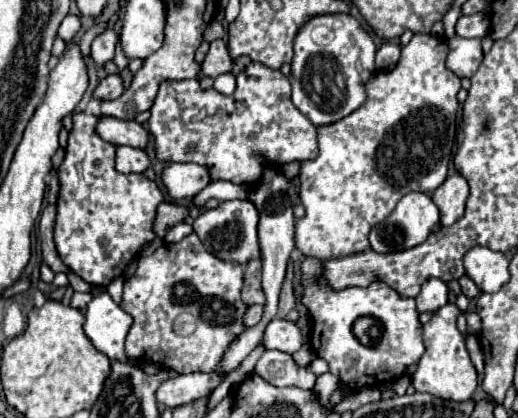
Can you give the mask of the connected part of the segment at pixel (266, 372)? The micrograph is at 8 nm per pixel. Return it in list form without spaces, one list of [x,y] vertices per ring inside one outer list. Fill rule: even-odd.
[[[264,351],[254,371],[276,387],[294,385],[300,389],[312,389],[316,381],[316,375],[310,371],[310,367],[300,367],[292,355],[282,351]]]

